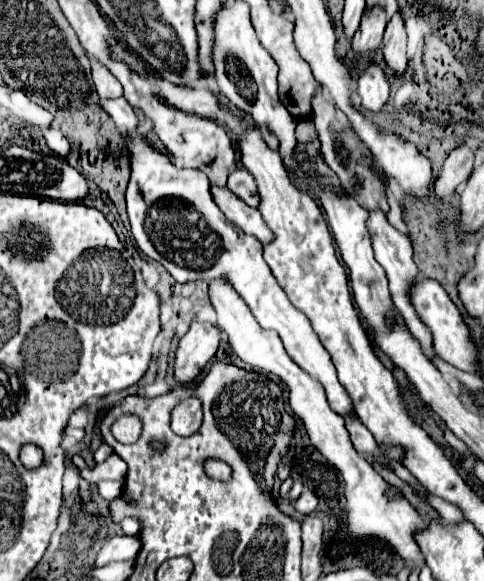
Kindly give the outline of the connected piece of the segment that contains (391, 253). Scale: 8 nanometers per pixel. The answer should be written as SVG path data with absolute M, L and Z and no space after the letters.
M376 209L376 211L368 211L368 221L366 221L366 227L368 227L368 233L370 233L370 239L372 239L372 249L374 249L374 257L376 261L384 267L386 271L386 277L390 281L390 293L392 293L392 301L396 305L396 309L400 311L400 315L404 317L410 333L420 341L420 345L424 347L424 355L428 355L432 359L434 355L434 347L432 347L432 341L430 341L430 331L428 327L424 327L424 323L420 323L420 319L416 319L416 311L412 311L412 303L408 303L408 295L404 295L404 287L408 287L408 283L412 283L412 279L416 279L418 275L418 269L412 261L412 245L408 241L408 237L404 233L400 233L398 229L394 229L388 219L386 219L386 213Z

